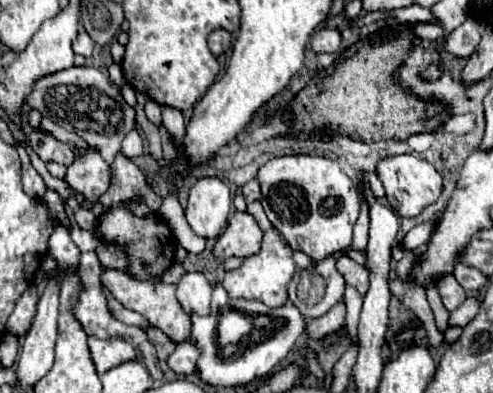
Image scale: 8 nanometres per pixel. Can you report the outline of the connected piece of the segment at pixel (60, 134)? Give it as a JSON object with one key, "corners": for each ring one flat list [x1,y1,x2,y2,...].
{"corners":[[42,120,42,128,44,130,48,130,56,140,60,140,60,142,64,142,64,144,68,144,68,146,80,146,80,148,84,148,84,150,92,150,92,146,88,146,88,142,84,142,84,138,80,138,78,134,72,134,72,132,68,132,68,130,64,130,64,128,60,128,60,126,56,126,52,120]]}

